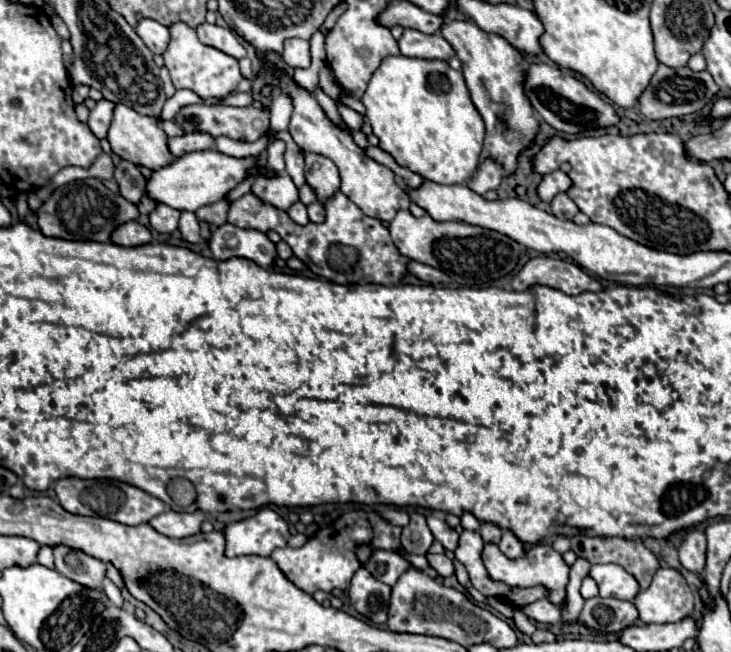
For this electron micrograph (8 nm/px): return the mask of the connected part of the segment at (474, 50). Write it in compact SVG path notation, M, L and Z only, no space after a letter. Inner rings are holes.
M451 20L443 22L441 36L455 48L457 58L463 64L463 76L471 92L473 104L477 106L485 122L485 146L483 158L491 156L503 164L505 174L511 174L517 164L517 154L529 146L539 130L535 112L523 94L523 66L521 54L499 34L489 34L481 30L471 20Z

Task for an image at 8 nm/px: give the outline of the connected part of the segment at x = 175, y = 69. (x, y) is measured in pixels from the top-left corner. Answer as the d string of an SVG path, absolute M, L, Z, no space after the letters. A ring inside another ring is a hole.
M177 22L177 24L169 26L169 32L171 32L171 42L169 42L169 48L163 54L163 58L165 58L165 66L171 74L171 80L173 80L175 88L193 90L201 98L229 96L231 92L237 90L237 84L241 82L243 76L239 72L239 64L237 64L235 58L223 54L217 48L201 44L195 30L189 28L183 22Z

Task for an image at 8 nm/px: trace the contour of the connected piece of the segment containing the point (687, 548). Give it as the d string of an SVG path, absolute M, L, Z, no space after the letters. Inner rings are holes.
M691 530L679 548L679 560L689 572L701 574L705 570L705 534Z

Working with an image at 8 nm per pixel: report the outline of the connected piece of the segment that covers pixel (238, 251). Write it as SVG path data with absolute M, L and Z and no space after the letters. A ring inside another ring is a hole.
M233 224L219 226L209 240L209 250L213 258L227 260L227 258L247 258L255 264L267 268L273 264L277 252L275 244L259 230L243 230Z

